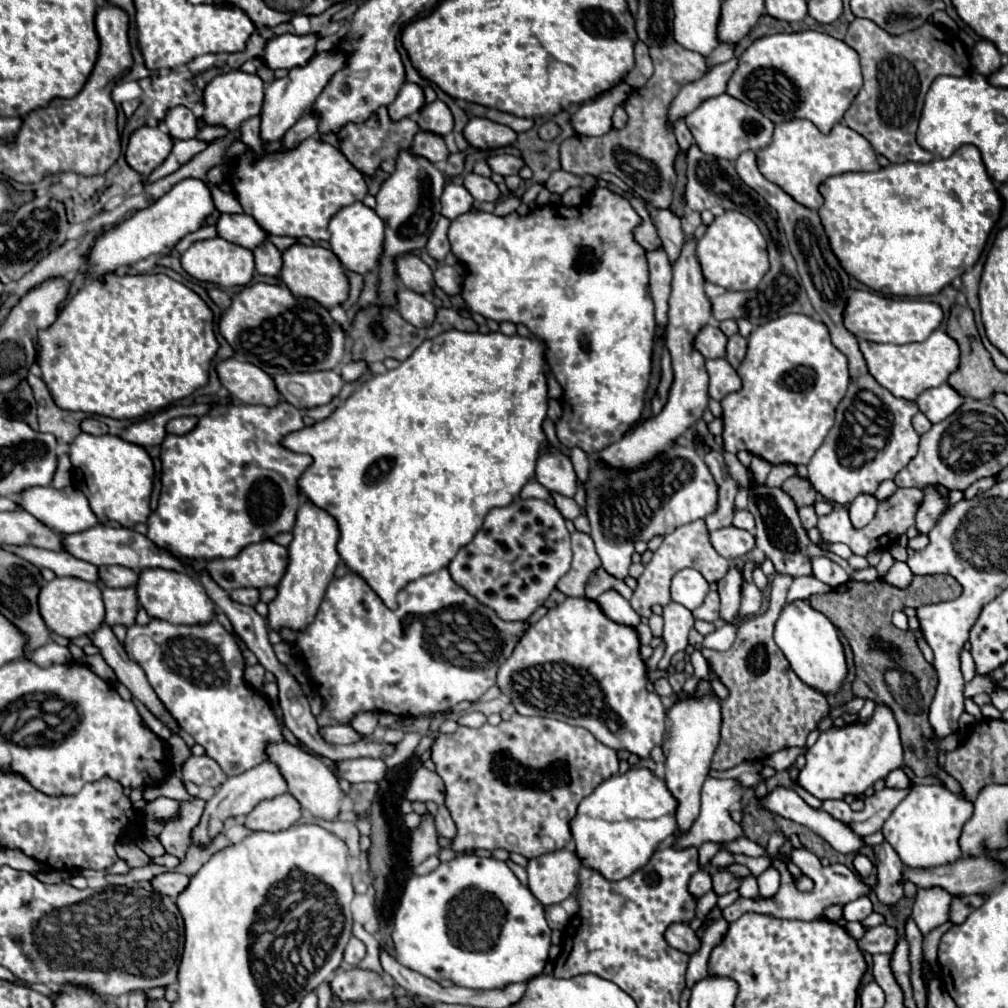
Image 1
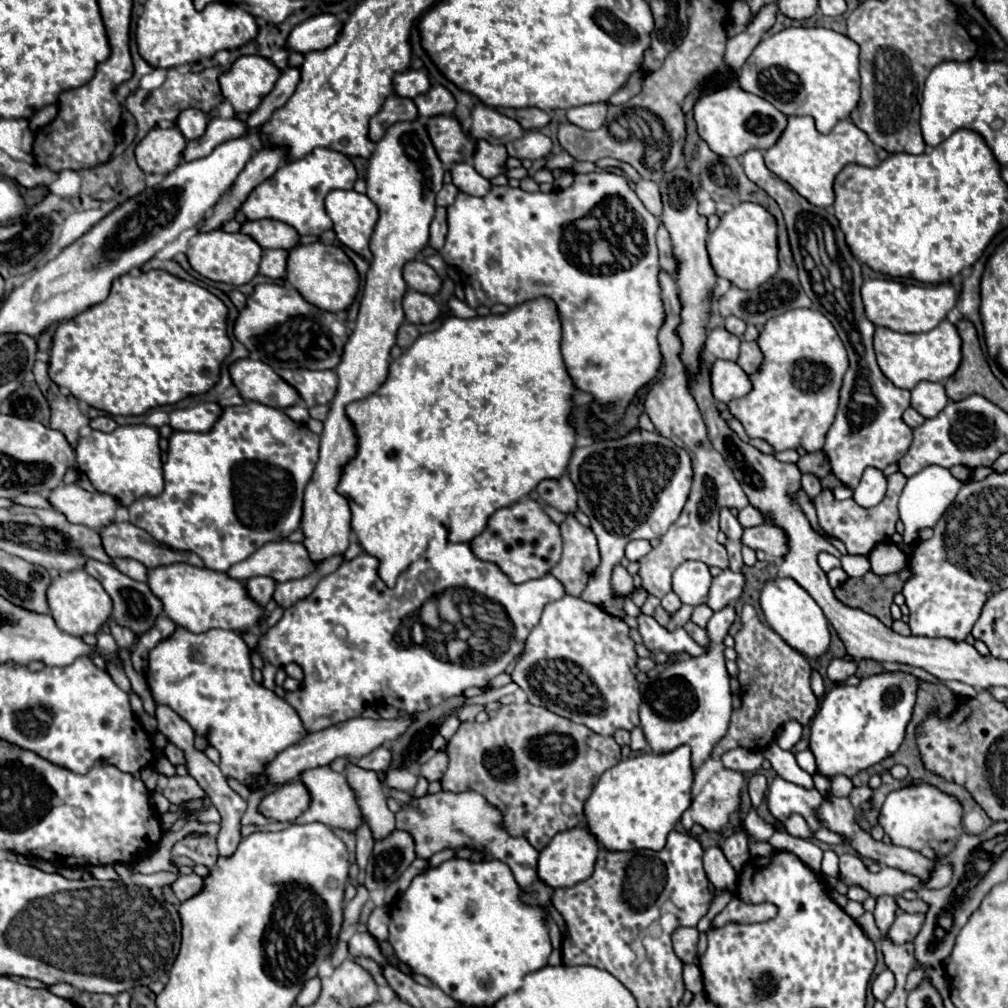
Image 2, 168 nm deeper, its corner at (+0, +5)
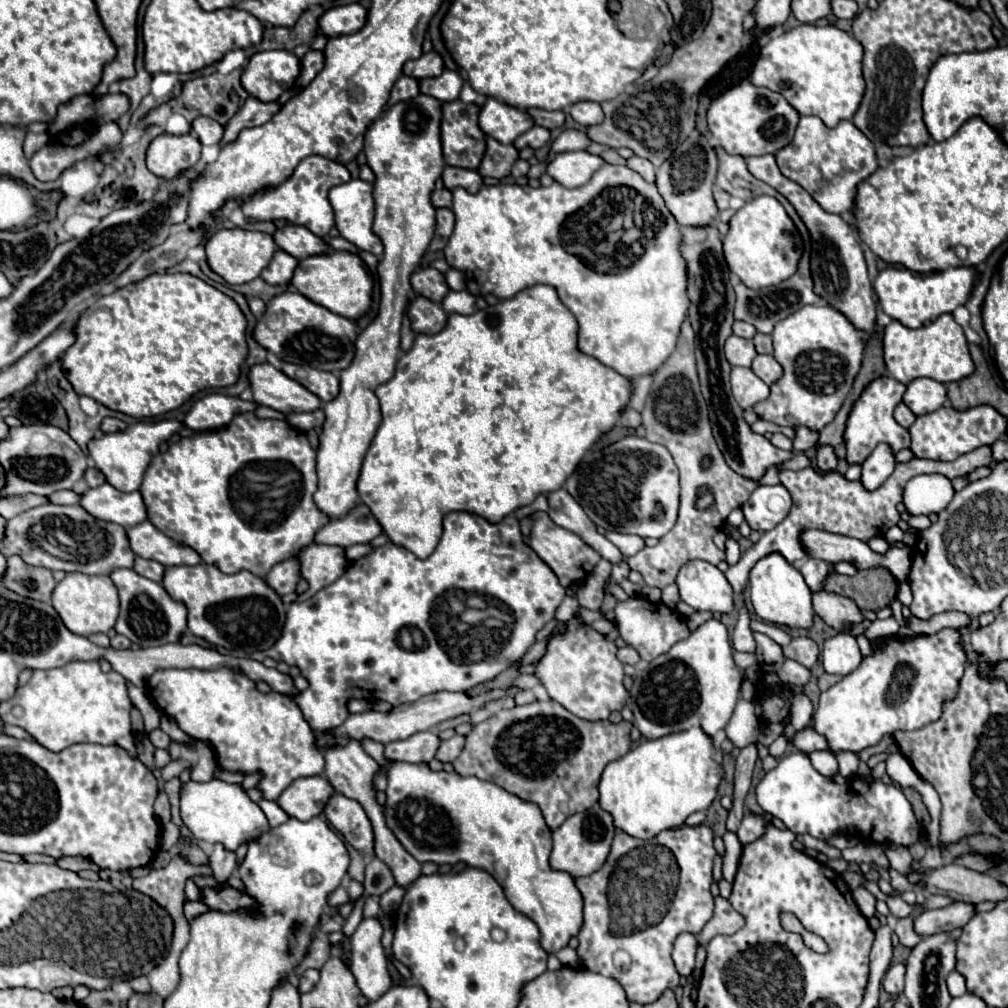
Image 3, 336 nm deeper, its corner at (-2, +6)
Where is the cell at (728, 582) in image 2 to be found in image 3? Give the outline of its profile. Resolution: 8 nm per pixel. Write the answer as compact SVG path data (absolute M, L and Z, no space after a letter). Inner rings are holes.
M980 446L968 454L958 456L954 462L936 462L936 460L922 460L922 458L912 458L910 462L904 464L896 464L896 470L892 472L892 476L876 490L866 490L860 480L850 482L846 480L840 472L832 470L832 472L820 472L816 468L804 468L798 472L792 470L780 470L780 482L786 484L788 492L794 498L792 510L790 514L772 530L762 532L760 540L756 544L752 544L750 550L746 550L746 554L740 558L740 562L736 566L730 566L726 572L726 578L730 580L732 588L736 594L744 592L744 586L748 582L748 572L754 566L754 560L760 560L762 556L766 556L766 552L782 552L782 556L792 564L800 558L806 558L806 550L800 544L800 534L804 530L810 528L818 528L818 530L826 530L826 532L838 532L850 538L858 538L858 540L870 540L874 536L884 536L888 528L896 526L900 522L900 512L898 512L898 504L902 502L902 492L904 486L910 478L918 476L918 474L942 474L950 480L954 480L956 476L964 476L970 474L972 470L980 468L980 466L992 466L992 448L990 446Z

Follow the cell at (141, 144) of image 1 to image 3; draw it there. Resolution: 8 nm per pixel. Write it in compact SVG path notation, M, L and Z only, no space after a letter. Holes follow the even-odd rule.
M160 134L148 148L146 164L158 178L176 178L200 160L200 152L202 144L194 134Z

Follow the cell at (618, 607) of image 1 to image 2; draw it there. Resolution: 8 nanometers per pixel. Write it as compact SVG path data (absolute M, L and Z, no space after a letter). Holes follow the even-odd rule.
M634 429L630 435L626 435L622 439L596 441L590 447L576 449L570 459L568 473L578 489L578 507L590 519L590 529L598 537L598 547L600 547L600 557L602 557L602 563L596 569L596 573L592 573L592 577L582 593L582 599L602 607L606 613L610 613L614 617L626 617L626 611L624 611L626 597L614 591L612 569L616 565L620 565L620 561L624 557L624 547L628 541L632 541L632 539L650 541L654 537L662 537L668 531L668 527L680 517L682 507L688 501L692 477L694 477L690 453L684 447L674 445L670 439L662 437L660 433L648 433L642 429Z

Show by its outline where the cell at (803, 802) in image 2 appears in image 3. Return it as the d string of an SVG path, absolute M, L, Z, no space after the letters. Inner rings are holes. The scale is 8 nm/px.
M792 752L778 760L778 766L764 774L756 786L756 800L764 812L780 818L794 834L810 834L814 838L830 838L834 834L850 834L866 844L912 846L920 840L922 828L914 816L912 805L900 788L882 780L864 780L860 776L822 776L810 762L808 754Z

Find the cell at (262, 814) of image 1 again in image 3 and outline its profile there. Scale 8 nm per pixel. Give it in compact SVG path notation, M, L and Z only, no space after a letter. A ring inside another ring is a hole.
M306 776L294 780L286 792L278 798L280 808L298 820L310 820L318 816L334 794L334 786L324 776Z

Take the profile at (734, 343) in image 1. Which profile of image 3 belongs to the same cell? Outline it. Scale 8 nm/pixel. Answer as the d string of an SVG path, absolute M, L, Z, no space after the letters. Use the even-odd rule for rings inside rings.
M758 354L754 364L752 364L752 370L758 378L762 378L768 386L778 382L780 376L782 376L782 366L768 354Z

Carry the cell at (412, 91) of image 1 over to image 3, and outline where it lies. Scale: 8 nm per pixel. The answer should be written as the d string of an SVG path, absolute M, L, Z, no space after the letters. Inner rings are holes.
M428 52L422 54L416 60L408 60L404 64L404 74L406 76L418 76L418 80L426 78L426 76L438 76L438 72L444 70L444 60L438 52Z

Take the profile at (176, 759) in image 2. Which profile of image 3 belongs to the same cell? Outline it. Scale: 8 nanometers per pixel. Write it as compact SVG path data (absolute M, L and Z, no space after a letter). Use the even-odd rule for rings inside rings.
M160 728L152 730L152 732L148 734L148 738L150 738L150 742L152 742L156 748L168 748L168 744L172 742L172 740L170 740L170 736L168 736L168 734L164 734Z

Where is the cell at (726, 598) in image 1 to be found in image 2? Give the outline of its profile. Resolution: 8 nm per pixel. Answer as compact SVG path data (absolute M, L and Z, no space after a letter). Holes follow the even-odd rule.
M726 605L724 609L716 611L706 627L706 633L710 635L708 653L668 665L660 673L660 677L654 677L646 685L642 685L640 723L650 749L662 755L678 749L680 745L690 745L694 771L698 771L704 765L714 745L728 731L732 697L730 697L728 671L724 667L722 639L726 637L734 619L736 619L736 609L732 605Z

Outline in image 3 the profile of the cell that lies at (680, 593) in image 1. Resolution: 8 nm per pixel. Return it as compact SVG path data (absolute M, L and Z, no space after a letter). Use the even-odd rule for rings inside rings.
M692 560L680 568L676 578L680 598L694 610L710 612L732 612L734 590L726 576L710 562Z

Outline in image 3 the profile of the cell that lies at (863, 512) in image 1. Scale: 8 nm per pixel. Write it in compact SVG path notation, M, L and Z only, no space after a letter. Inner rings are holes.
M878 444L874 452L862 464L862 484L868 490L874 490L884 484L884 480L894 472L896 458L888 444Z

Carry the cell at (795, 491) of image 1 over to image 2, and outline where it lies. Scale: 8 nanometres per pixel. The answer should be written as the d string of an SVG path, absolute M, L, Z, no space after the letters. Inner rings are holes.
M816 451L816 453L806 453L804 457L800 457L798 461L798 469L802 473L810 473L818 479L824 479L830 469L828 469L828 461L824 461L824 453L822 451Z

